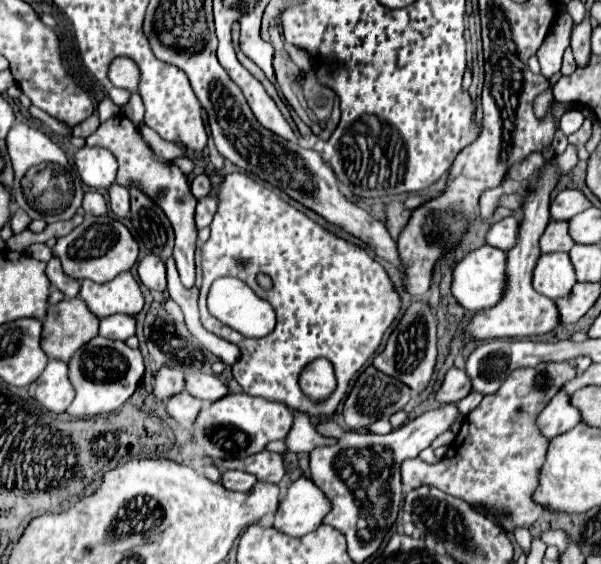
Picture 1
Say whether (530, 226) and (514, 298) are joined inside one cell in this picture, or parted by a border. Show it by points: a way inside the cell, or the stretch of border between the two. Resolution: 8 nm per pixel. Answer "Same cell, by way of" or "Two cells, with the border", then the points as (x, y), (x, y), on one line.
Same cell, by way of (518, 276)

